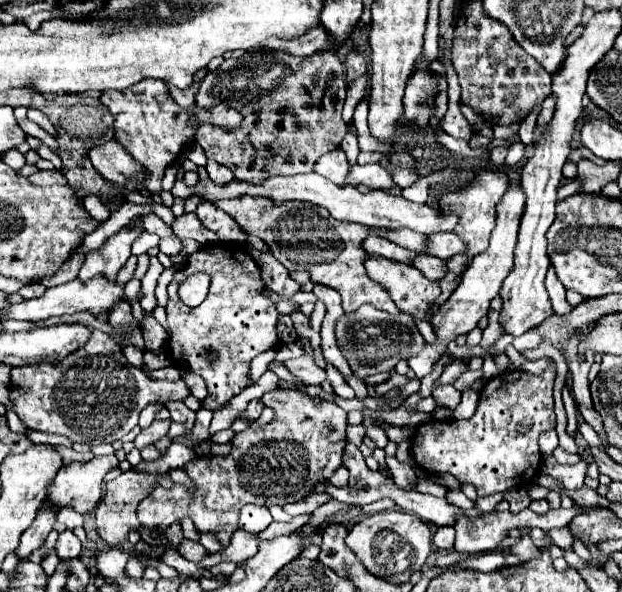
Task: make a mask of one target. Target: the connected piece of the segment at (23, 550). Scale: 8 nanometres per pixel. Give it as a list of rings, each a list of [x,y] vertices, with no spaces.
[[[41,508],[41,512],[37,514],[37,520],[33,520],[33,524],[21,534],[21,542],[17,548],[17,556],[19,562],[27,562],[31,552],[37,550],[39,546],[43,546],[43,542],[47,540],[47,534],[53,530],[55,524],[55,508]]]

